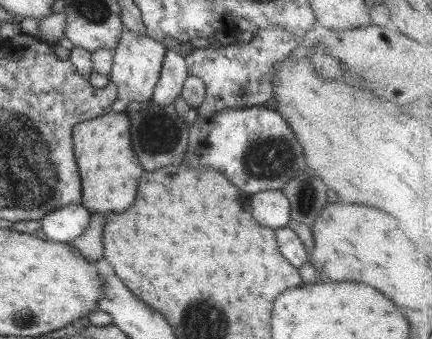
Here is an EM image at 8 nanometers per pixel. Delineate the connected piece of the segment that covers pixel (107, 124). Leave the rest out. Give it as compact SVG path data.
M108 112L73 128L74 156L82 180L82 207L91 214L104 216L110 212L125 212L136 200L136 188L142 176L142 165L130 140L130 121L127 113Z

